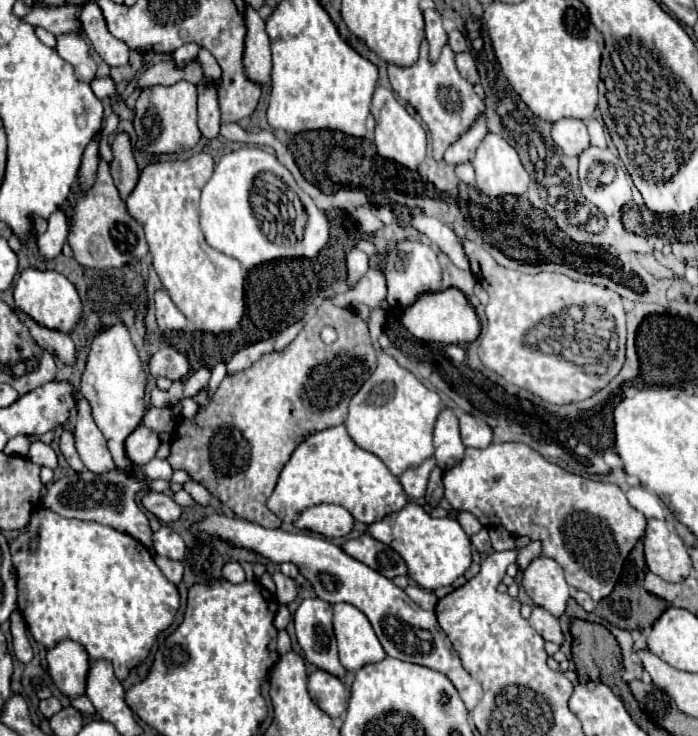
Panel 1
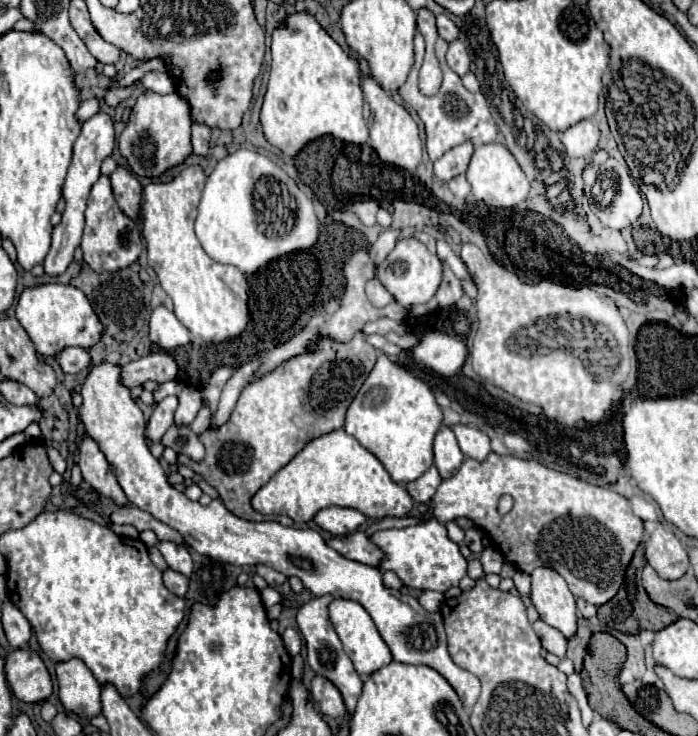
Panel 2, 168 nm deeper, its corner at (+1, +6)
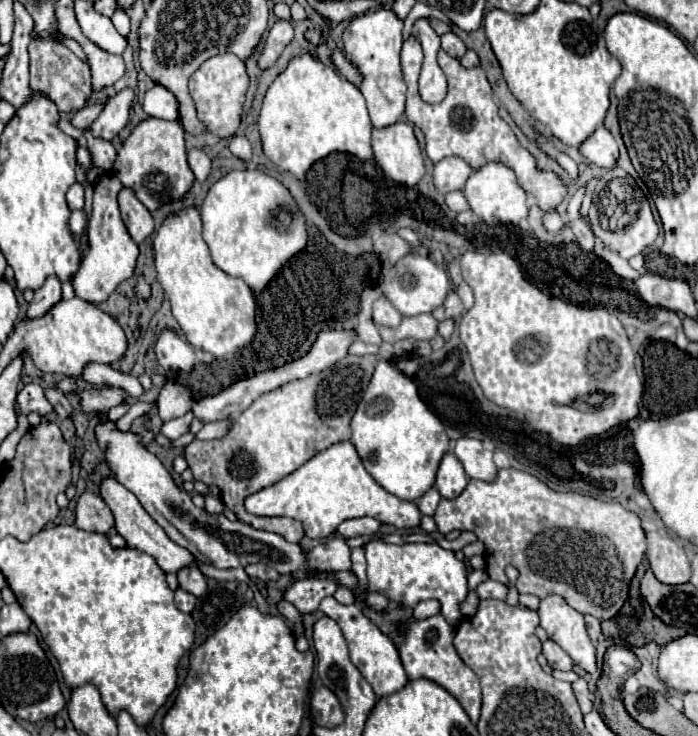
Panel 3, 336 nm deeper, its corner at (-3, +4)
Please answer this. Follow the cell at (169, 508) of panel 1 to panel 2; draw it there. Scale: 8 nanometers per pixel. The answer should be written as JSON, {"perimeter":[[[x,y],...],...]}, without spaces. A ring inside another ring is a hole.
{"perimeter":[[[108,361],[92,367],[90,375],[82,385],[84,405],[80,411],[80,419],[86,427],[86,433],[98,443],[100,451],[104,453],[110,465],[110,471],[114,473],[116,481],[120,483],[132,505],[136,505],[142,511],[148,511],[154,519],[176,529],[194,551],[198,551],[200,555],[208,555],[214,561],[232,565],[262,563],[284,573],[286,577],[292,575],[298,577],[304,583],[304,587],[316,597],[330,593],[334,597],[358,601],[376,623],[378,633],[390,647],[394,661],[432,667],[452,685],[452,689],[458,693],[466,709],[470,709],[476,703],[476,699],[480,697],[480,681],[476,675],[458,667],[452,661],[446,647],[442,615],[422,609],[420,603],[410,595],[386,589],[382,585],[382,573],[376,567],[350,561],[338,555],[334,549],[326,545],[326,541],[314,529],[284,527],[276,521],[266,523],[244,521],[230,513],[220,499],[214,499],[210,501],[210,505],[202,507],[200,503],[190,501],[184,493],[174,489],[168,483],[160,461],[150,453],[144,435],[146,419],[136,401],[130,397],[130,389],[118,383],[118,375],[120,367]]]}

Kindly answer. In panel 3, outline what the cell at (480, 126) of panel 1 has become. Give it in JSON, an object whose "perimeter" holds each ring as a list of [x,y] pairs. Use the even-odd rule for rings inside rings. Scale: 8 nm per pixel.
{"perimeter":[[[448,157],[436,163],[434,167],[434,185],[440,193],[450,193],[456,189],[464,189],[466,179],[470,177],[472,169],[462,161],[462,157]]]}

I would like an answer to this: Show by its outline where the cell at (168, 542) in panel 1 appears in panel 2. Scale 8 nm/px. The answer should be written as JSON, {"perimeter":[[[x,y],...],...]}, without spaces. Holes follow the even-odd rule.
{"perimeter":[[[160,541],[156,547],[164,555],[170,569],[174,569],[186,577],[192,575],[192,557],[190,557],[186,547],[176,545],[176,543],[168,543],[168,541]]]}

